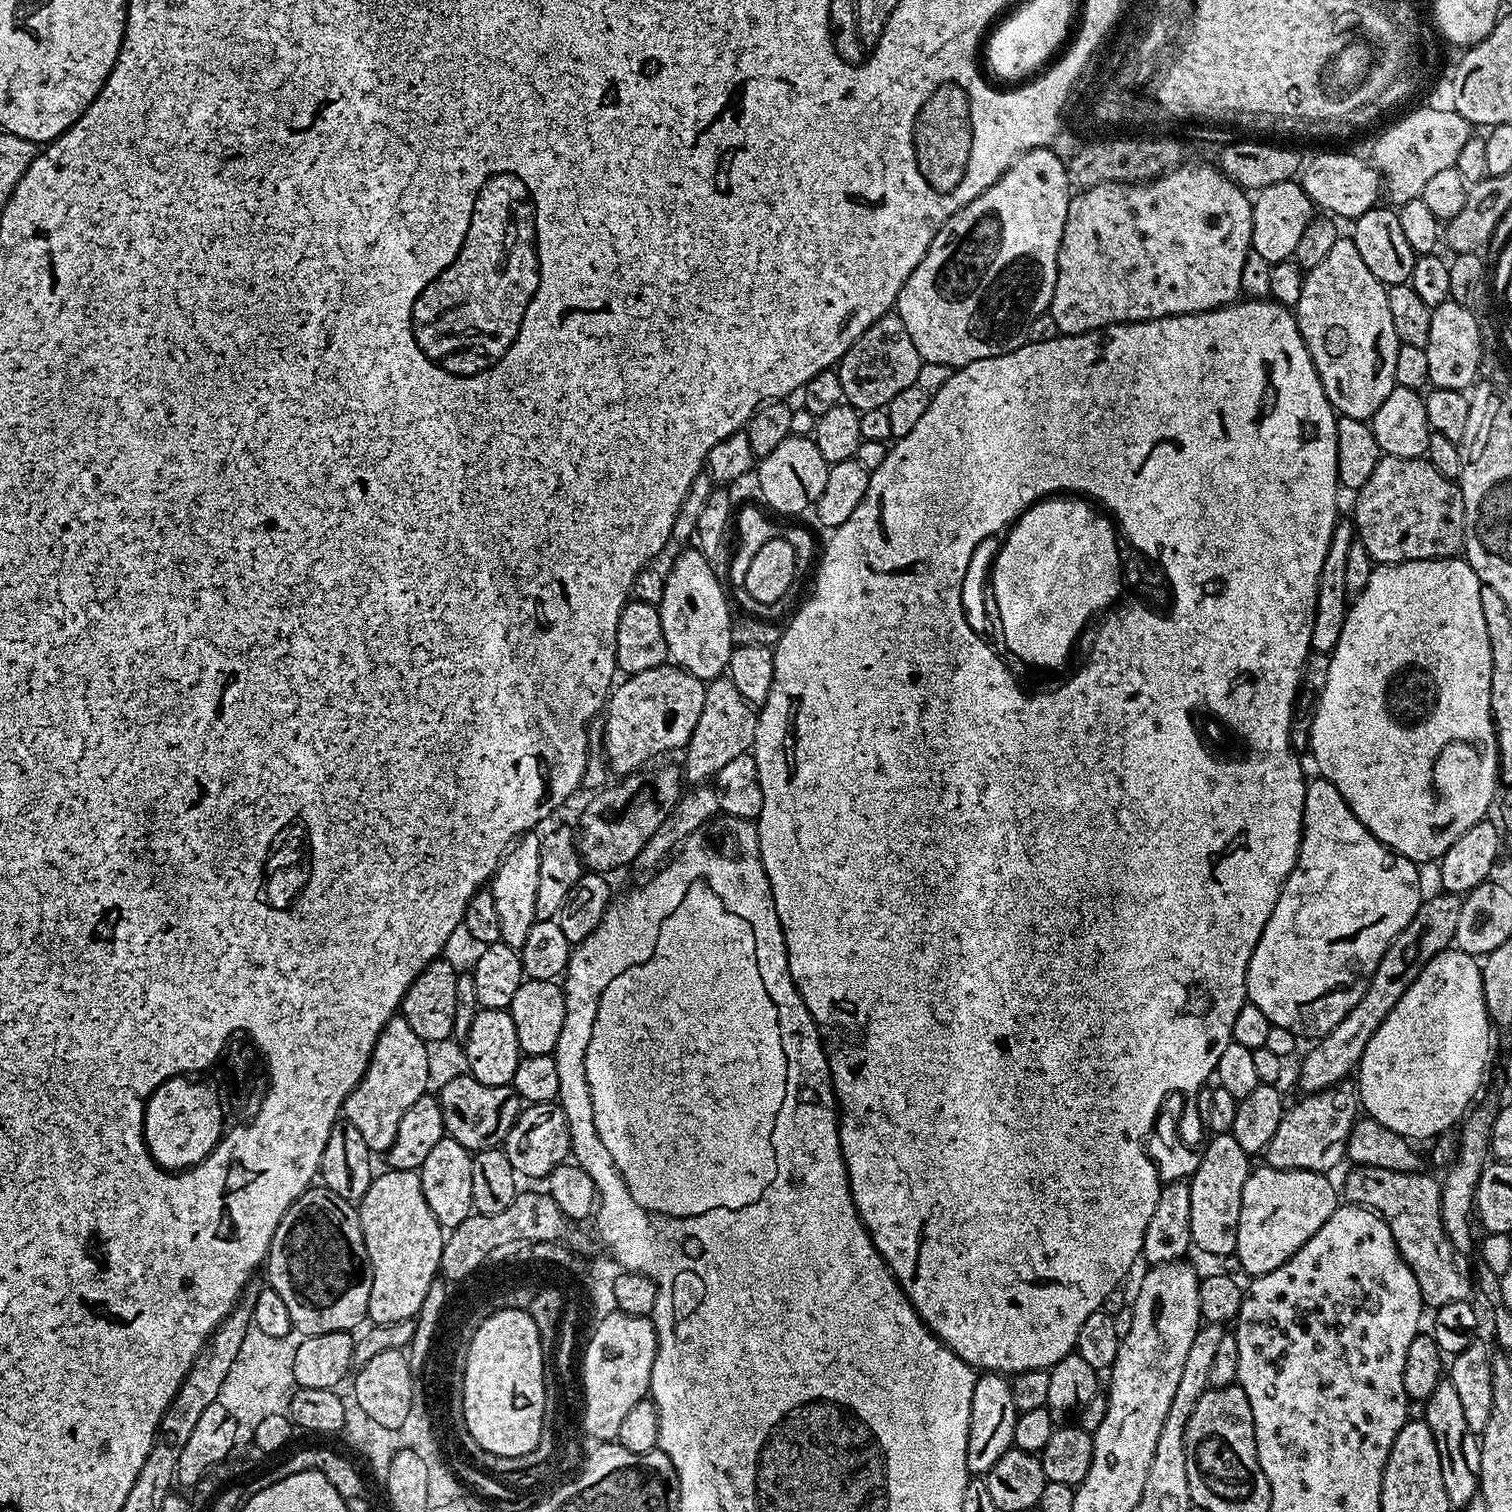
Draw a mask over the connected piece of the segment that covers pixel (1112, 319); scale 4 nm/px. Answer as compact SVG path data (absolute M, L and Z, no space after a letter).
M1185 162L1179 168L1164 173L1157 180L1142 184L1099 184L1093 188L1077 191L1069 199L1066 226L1062 230L1062 242L1058 250L1058 274L1052 295L1050 311L1058 330L1066 336L1093 332L1111 324L1145 324L1147 320L1157 320L1167 316L1181 316L1195 312L1209 312L1224 308L1241 295L1242 266L1246 262L1252 246L1252 200L1249 193L1221 172L1219 167L1208 164Z

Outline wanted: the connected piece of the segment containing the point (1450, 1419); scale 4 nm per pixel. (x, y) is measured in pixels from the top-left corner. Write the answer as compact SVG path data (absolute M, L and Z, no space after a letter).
M1442 1378L1434 1386L1434 1394L1423 1401L1422 1418L1438 1442L1438 1458L1442 1462L1442 1486L1446 1486L1446 1498L1453 1509L1462 1510L1480 1491L1480 1441L1477 1433L1469 1432L1466 1417L1454 1391L1451 1380Z

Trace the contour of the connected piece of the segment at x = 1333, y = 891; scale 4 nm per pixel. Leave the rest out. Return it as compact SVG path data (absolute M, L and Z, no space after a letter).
M1309 779L1304 790L1304 830L1296 865L1282 886L1282 894L1278 894L1274 914L1270 914L1258 946L1254 946L1246 974L1251 1004L1270 1018L1272 1026L1282 1026L1282 1030L1290 1030L1298 1038L1305 1036L1308 1042L1327 1036L1366 994L1382 954L1414 918L1422 899L1421 869L1416 861L1387 848L1352 813L1329 780L1315 779Z

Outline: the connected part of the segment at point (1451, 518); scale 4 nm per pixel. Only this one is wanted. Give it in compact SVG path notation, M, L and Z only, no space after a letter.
M1381 455L1370 482L1355 493L1354 527L1359 542L1376 564L1401 564L1411 560L1452 558L1463 549L1466 510L1462 506L1459 483L1448 480L1426 458L1398 458Z

